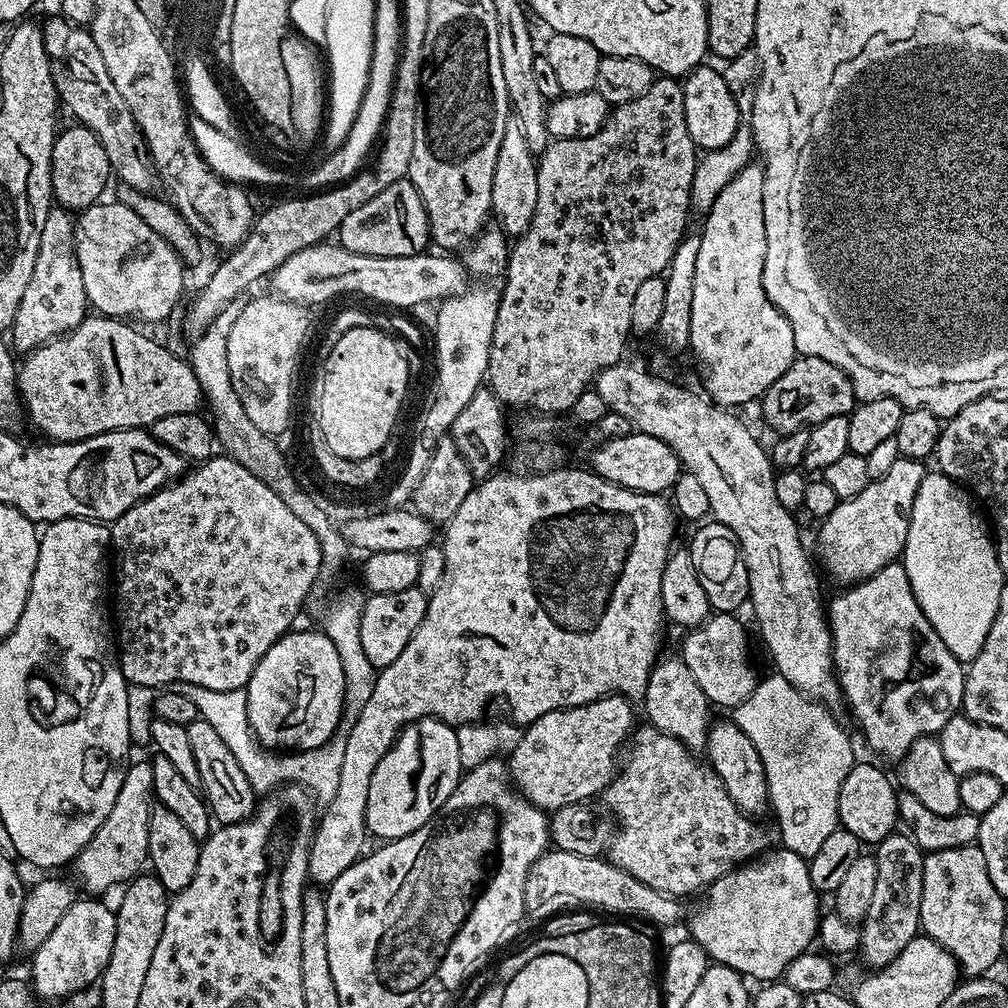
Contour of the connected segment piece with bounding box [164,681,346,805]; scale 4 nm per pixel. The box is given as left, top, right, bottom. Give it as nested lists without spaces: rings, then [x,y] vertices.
[[[187,681],[170,682],[164,688],[170,694],[185,695],[194,706],[198,706],[201,719],[210,722],[210,726],[221,736],[222,742],[229,747],[230,754],[234,754],[238,766],[242,767],[242,772],[258,796],[266,796],[272,788],[281,787],[284,783],[295,782],[300,787],[307,788],[321,805],[328,804],[330,798],[334,798],[334,790],[338,790],[338,774],[342,770],[342,757],[346,751],[346,735],[337,734],[322,746],[311,750],[278,753],[265,748],[253,734],[246,711],[247,689],[208,690]]]

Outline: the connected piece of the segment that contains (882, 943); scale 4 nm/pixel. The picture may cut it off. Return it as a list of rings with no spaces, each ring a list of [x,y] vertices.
[[[897,830],[890,833],[882,842],[875,845],[874,855],[878,862],[878,878],[874,885],[874,895],[870,901],[870,910],[866,910],[866,918],[859,925],[860,944],[858,956],[864,959],[864,968],[875,970],[885,968],[898,956],[921,931],[920,907],[922,906],[922,866],[925,853],[916,844],[916,839],[907,831]]]

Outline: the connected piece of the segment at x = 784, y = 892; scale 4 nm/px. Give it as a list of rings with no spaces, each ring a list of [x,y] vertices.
[[[783,846],[777,847],[775,850],[769,850],[754,860],[749,860],[747,864],[740,865],[739,868],[733,868],[731,872],[727,872],[722,878],[718,878],[713,884],[709,884],[703,893],[704,901],[697,906],[692,912],[692,917],[688,920],[687,935],[698,946],[702,946],[702,950],[706,950],[709,961],[725,964],[730,966],[741,976],[760,980],[756,982],[776,982],[783,977],[784,971],[790,966],[790,962],[794,962],[794,958],[798,958],[802,953],[809,951],[813,947],[814,941],[817,939],[817,932],[820,928],[820,919],[822,917],[822,909],[820,910],[821,897],[816,891],[814,882],[810,882],[810,870],[808,869],[808,860],[805,857],[794,854],[789,848]]]

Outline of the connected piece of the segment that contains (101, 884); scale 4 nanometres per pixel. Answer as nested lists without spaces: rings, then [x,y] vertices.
[[[151,763],[127,765],[122,778],[122,790],[118,790],[118,798],[114,798],[114,806],[110,814],[98,826],[98,830],[90,838],[90,842],[75,853],[76,876],[88,894],[104,894],[111,888],[119,889],[128,881],[141,875],[148,864],[148,847],[150,846],[150,814],[154,807],[152,783],[154,774]]]

